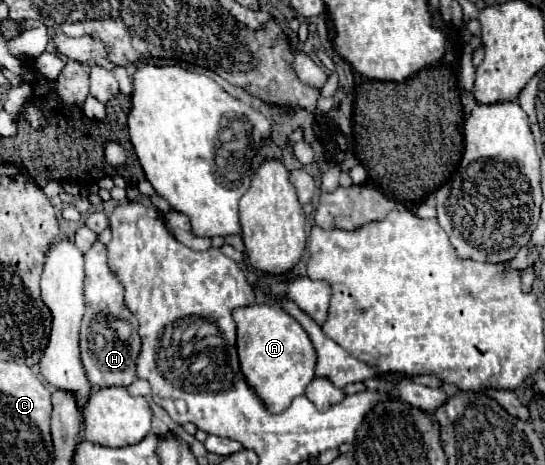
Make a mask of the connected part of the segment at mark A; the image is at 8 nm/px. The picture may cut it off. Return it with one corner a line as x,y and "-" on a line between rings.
250,305
232,311
238,327
238,357
242,373
272,413
284,411
288,403
302,395
306,385
316,377
316,349
300,323
280,305

